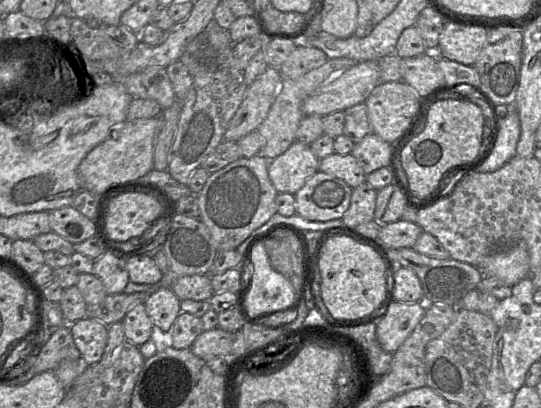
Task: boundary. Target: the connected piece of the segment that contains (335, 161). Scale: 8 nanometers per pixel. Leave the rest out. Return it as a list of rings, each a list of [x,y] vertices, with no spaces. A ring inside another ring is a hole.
[[[333,153],[320,159],[319,170],[344,180],[350,187],[356,188],[366,182],[366,174],[351,154]]]

